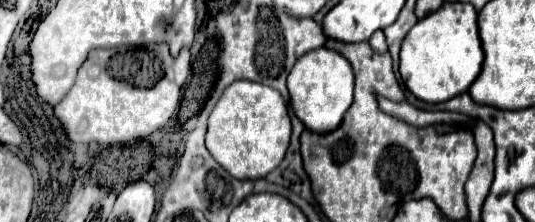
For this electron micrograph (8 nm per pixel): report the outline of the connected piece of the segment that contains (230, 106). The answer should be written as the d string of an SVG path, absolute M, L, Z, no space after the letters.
M250 80L232 82L208 118L206 148L214 160L240 180L266 178L284 160L290 146L292 122L288 102L270 86Z

